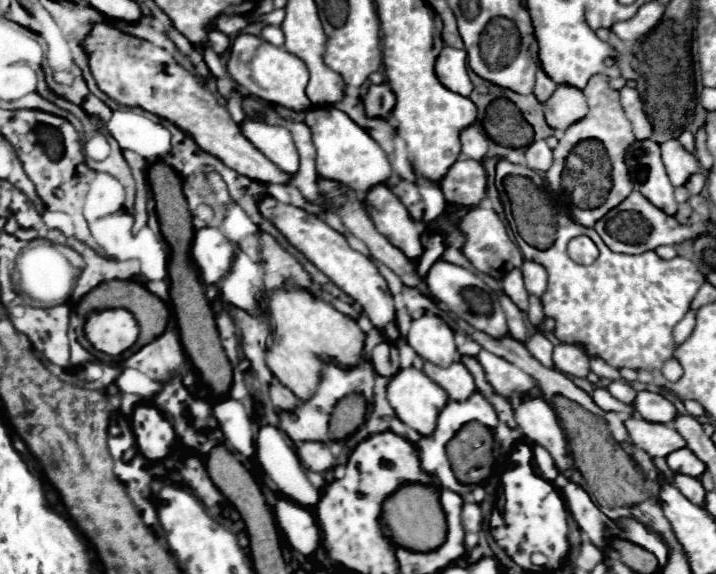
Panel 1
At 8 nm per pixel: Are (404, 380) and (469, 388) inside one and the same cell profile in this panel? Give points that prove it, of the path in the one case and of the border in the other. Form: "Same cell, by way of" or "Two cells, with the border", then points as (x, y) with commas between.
Two cells, with the border (423, 371), (434, 384), (438, 384), (446, 392), (449, 400)

